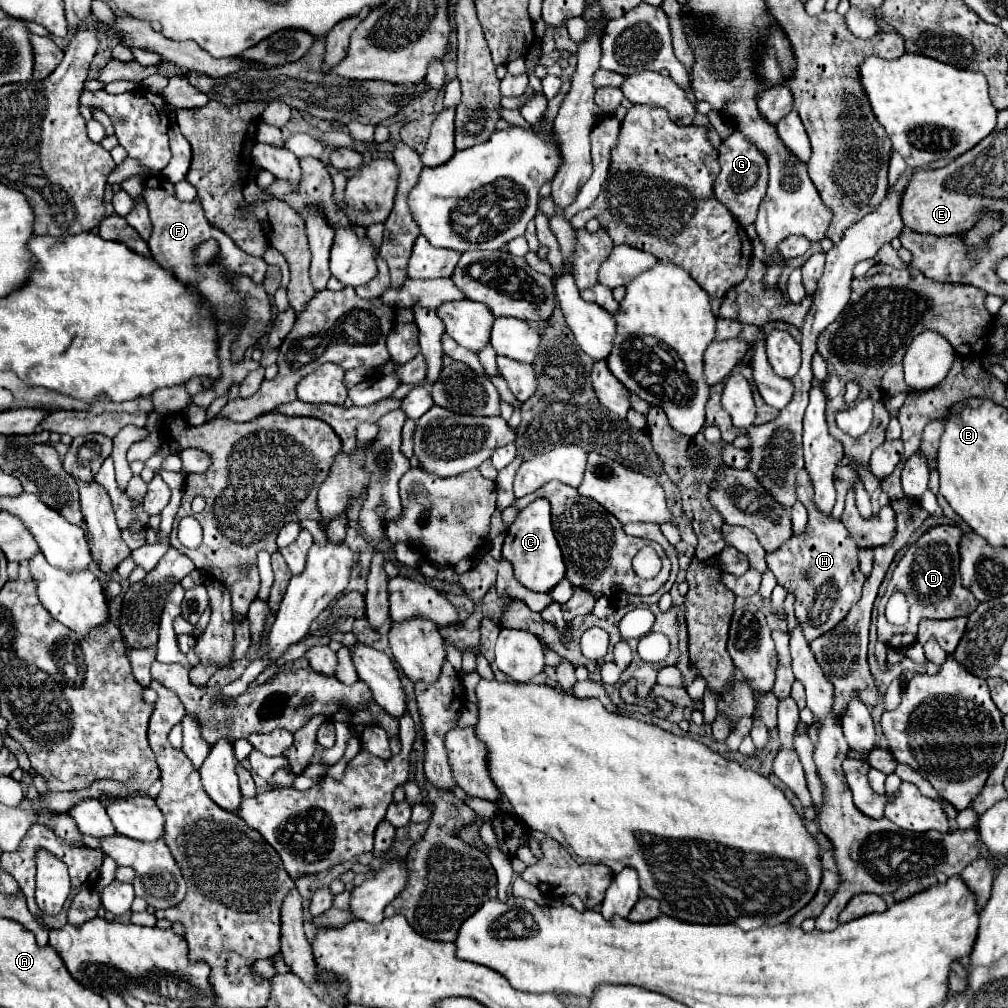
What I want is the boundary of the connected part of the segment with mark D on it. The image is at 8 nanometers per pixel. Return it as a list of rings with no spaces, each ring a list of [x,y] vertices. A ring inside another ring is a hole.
[[[936,525],[936,527],[930,527],[926,533],[922,533],[908,547],[904,557],[896,565],[896,569],[892,573],[892,579],[890,579],[890,585],[888,585],[884,597],[880,599],[880,605],[878,605],[878,639],[880,641],[886,641],[894,649],[902,649],[902,647],[908,647],[916,641],[918,621],[922,617],[954,619],[954,617],[968,617],[970,613],[974,613],[974,609],[978,607],[978,601],[970,593],[970,589],[966,589],[962,585],[960,575],[958,575],[958,563],[960,563],[958,539],[960,537],[962,537],[960,527],[956,527],[956,525]],[[896,589],[904,591],[908,595],[908,601],[910,601],[910,617],[900,627],[892,625],[884,619],[884,605]]]

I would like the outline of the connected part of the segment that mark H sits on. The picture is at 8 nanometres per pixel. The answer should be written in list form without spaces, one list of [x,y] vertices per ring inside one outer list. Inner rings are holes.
[[[806,469],[798,473],[796,497],[808,509],[806,533],[794,535],[778,551],[766,555],[766,561],[778,583],[796,595],[796,619],[802,623],[806,639],[814,641],[846,619],[846,615],[862,595],[866,577],[858,567],[858,547],[846,527],[842,527],[842,523],[834,521],[830,515],[822,515],[820,511],[816,511],[814,487]]]

